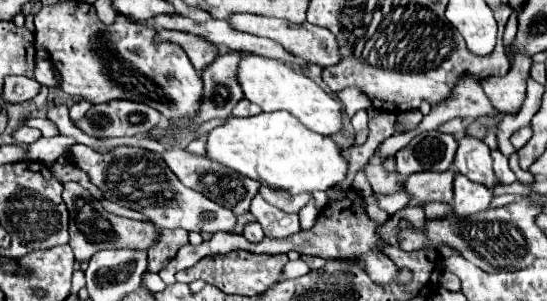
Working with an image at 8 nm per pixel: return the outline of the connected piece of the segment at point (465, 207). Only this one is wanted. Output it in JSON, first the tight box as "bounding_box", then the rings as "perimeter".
{"bounding_box":[455,173,493,215],"perimeter":[[[457,173],[455,177],[455,213],[457,215],[471,215],[489,209],[493,193],[479,183],[465,179],[465,175]]]}

